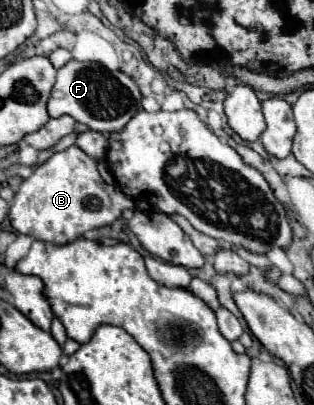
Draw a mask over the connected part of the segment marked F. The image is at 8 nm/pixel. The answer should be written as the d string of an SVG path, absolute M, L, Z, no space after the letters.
M71 59L57 71L57 81L53 85L51 97L47 101L47 111L51 117L71 115L77 123L87 125L93 131L113 133L121 131L127 121L141 107L141 91L137 83L123 71L107 71L99 63Z

